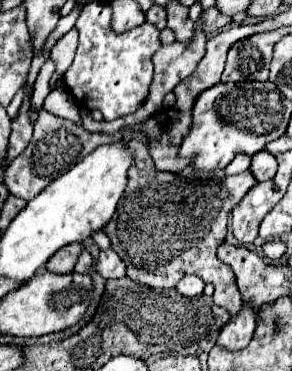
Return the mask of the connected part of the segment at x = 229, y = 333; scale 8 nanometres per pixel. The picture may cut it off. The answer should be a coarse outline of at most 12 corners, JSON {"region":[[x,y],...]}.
{"region":[[243,302],[221,330],[217,344],[245,348],[255,330],[255,308]]}

